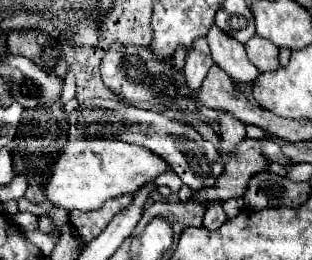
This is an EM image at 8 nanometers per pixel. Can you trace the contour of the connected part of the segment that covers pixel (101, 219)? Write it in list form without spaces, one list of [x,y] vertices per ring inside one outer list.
[[[117,196],[107,200],[99,210],[91,210],[91,212],[71,210],[69,222],[75,226],[75,232],[81,234],[85,242],[91,242],[95,236],[103,232],[103,228],[111,222],[111,218],[117,216],[121,210],[125,210],[131,202],[133,202],[131,196]]]

